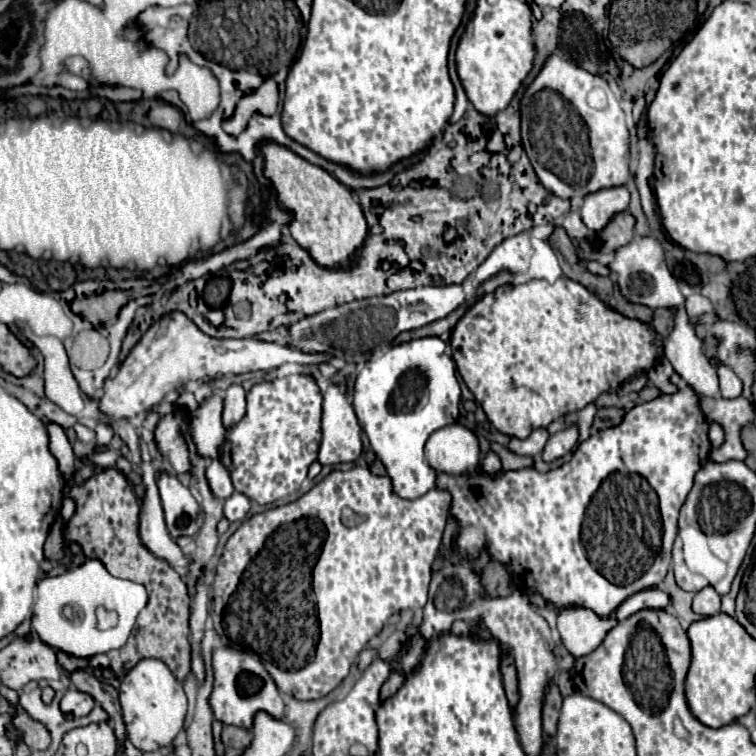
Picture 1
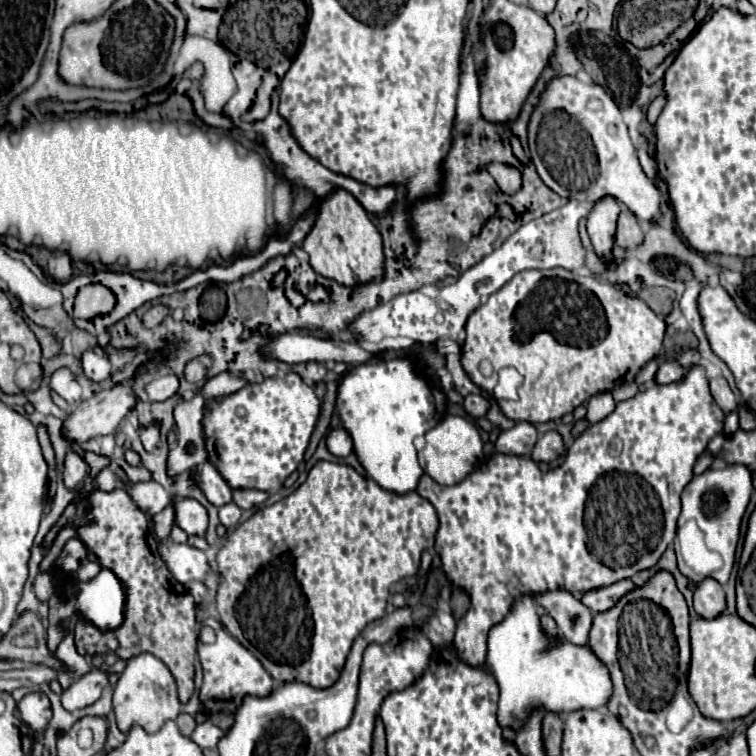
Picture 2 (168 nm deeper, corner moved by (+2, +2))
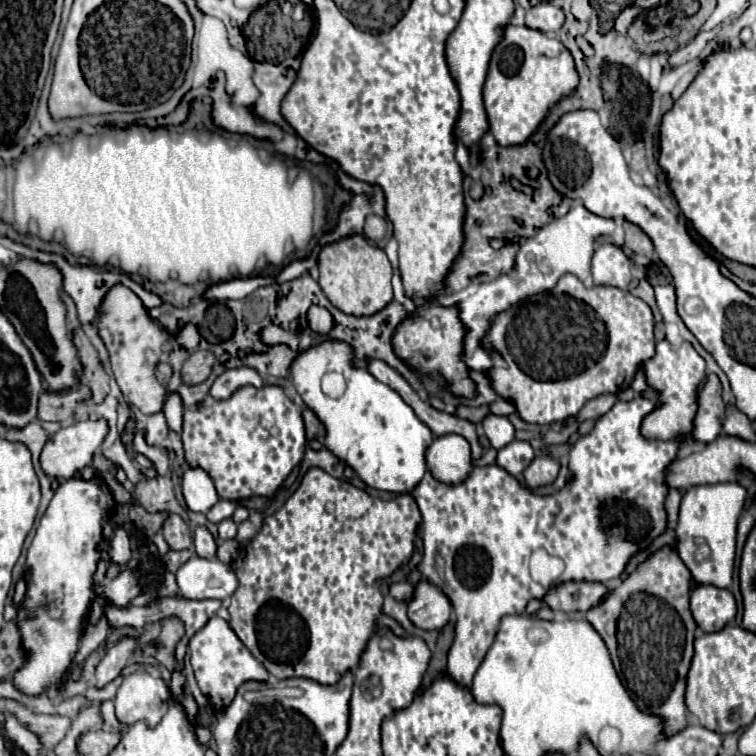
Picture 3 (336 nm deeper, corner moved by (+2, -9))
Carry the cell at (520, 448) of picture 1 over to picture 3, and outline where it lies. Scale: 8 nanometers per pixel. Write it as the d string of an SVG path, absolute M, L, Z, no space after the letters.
M512 440L510 444L506 444L504 448L498 450L498 458L496 464L500 468L504 468L508 474L520 478L524 468L534 460L534 450L528 442L520 442L520 440Z

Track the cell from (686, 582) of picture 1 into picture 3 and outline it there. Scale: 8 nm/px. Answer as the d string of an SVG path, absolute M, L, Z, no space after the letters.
M738 482L692 486L682 494L680 518L676 526L676 546L680 558L688 562L690 552L694 552L696 538L704 538L710 548L710 558L702 560L702 568L688 568L698 584L712 584L718 588L730 586L734 572L734 558L736 558L736 524L744 502L746 502L746 490Z

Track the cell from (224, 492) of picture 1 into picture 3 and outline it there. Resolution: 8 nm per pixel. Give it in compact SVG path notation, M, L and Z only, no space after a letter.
M218 500L208 512L206 512L206 518L210 520L210 522L220 522L220 520L226 520L226 518L230 518L232 514L234 514L234 510L236 510L236 504L234 502L230 502L230 500Z

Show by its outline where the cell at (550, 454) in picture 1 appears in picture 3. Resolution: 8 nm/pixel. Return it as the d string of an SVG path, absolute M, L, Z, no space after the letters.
M540 454L534 458L534 462L524 470L524 480L530 488L538 488L538 486L546 486L552 484L558 476L560 464L556 460L552 460L546 454Z

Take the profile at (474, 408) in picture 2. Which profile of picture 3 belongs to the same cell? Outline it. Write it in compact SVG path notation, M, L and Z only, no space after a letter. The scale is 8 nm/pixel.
M498 398L498 400L490 406L490 412L492 412L492 414L500 414L500 416L510 416L510 414L516 412L516 406L514 406L514 402L510 402L510 400L506 400L506 398Z

